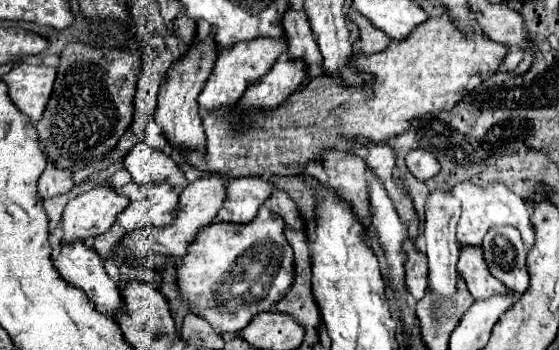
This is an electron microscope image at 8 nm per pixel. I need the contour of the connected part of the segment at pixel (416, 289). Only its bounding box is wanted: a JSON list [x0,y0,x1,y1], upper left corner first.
[404,239,428,301]

